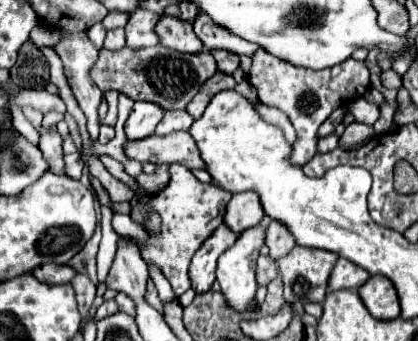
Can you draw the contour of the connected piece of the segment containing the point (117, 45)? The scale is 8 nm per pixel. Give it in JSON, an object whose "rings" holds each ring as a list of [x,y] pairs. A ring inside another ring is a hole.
{"rings":[[[111,29],[111,31],[107,31],[105,49],[117,51],[117,49],[123,49],[123,47],[125,47],[125,31],[123,29]]]}

